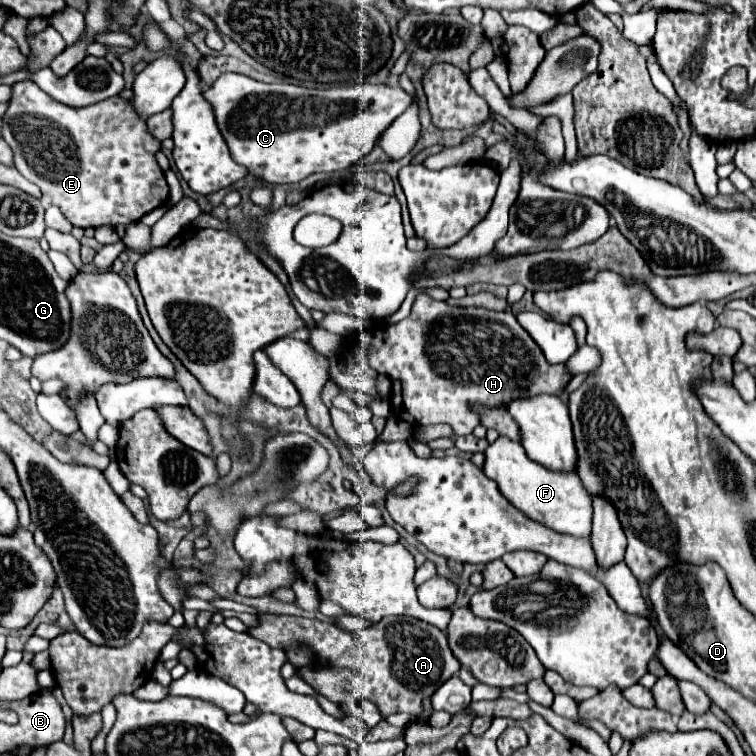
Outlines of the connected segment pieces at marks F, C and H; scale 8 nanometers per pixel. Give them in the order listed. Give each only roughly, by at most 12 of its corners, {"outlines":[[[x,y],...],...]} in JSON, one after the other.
{"outlines":[[[504,436],[484,474],[514,508],[560,534],[592,538],[578,474],[546,470]],[[222,74],[232,158],[270,184],[370,154],[412,96]],[[422,294],[374,334],[392,410],[454,434],[474,404],[564,394],[512,312]]]}

